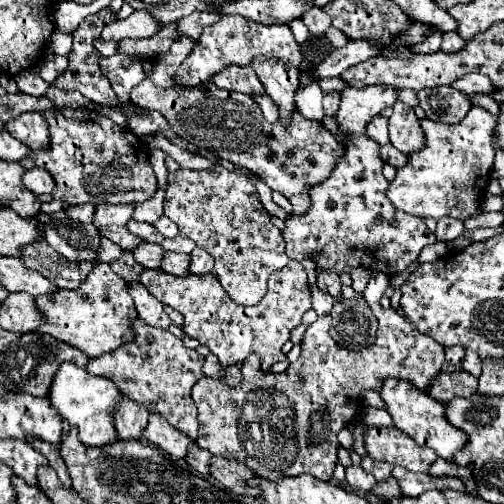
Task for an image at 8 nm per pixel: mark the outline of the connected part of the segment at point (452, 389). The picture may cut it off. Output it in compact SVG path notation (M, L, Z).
M467 371L441 373L433 385L429 395L441 403L451 401L453 397L471 397L477 391L477 379Z

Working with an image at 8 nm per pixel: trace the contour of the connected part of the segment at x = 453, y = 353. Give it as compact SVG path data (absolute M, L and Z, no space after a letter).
M447 347L445 349L445 359L451 365L459 365L463 361L463 357L465 357L465 349L463 347Z

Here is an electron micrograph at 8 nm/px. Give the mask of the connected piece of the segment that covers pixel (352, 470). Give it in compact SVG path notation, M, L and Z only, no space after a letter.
M351 465L345 469L345 477L347 477L347 483L353 487L353 489L359 489L359 491L371 491L371 487L377 485L375 477L371 473L365 473L361 467L357 465Z

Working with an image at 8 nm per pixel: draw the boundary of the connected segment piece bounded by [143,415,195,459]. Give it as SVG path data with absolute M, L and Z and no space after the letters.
M149 415L149 425L143 437L175 459L185 459L189 453L189 447L195 443L185 433L171 427L161 415Z

